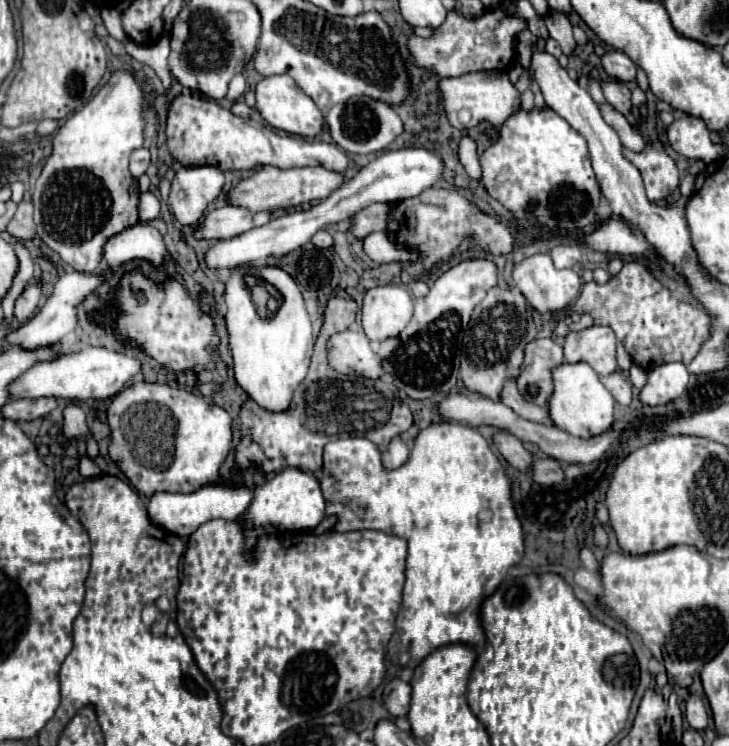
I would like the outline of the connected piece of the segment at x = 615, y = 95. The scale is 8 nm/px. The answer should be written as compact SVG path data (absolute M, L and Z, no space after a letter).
M603 82L603 94L607 98L607 102L621 114L631 114L633 110L633 104L631 104L631 90L623 84L623 82Z

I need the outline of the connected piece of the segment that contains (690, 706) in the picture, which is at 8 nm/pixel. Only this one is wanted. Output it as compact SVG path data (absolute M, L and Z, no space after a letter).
M691 696L685 704L685 718L689 722L689 726L693 730L703 730L709 722L709 716L707 716L707 710L705 710L705 704L699 696Z

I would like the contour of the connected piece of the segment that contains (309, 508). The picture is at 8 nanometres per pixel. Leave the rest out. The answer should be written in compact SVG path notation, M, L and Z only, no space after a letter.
M293 466L283 468L271 480L267 480L259 490L255 490L253 502L243 516L247 548L255 546L259 534L263 532L273 534L275 530L305 530L305 528L313 530L323 520L325 508L327 508L327 502L323 498L321 484L313 474Z

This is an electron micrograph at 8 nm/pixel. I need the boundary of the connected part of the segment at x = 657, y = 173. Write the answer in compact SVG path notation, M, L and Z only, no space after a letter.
M661 142L647 146L641 154L623 150L625 158L637 166L643 176L645 192L651 202L665 200L679 186L679 172L675 162L665 154Z

